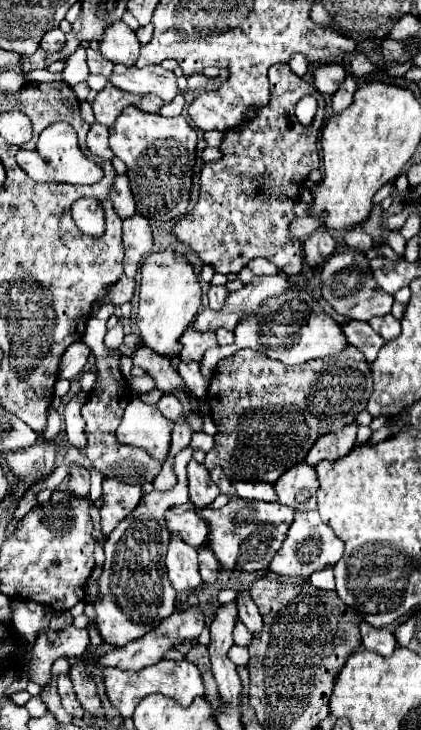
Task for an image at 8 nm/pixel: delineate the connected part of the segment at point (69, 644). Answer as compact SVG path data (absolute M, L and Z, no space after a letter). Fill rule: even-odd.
M67 627L61 633L43 631L33 647L33 659L29 661L29 677L41 687L51 679L51 665L67 655L83 655L89 649L87 629Z

